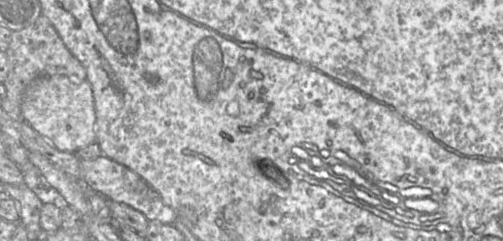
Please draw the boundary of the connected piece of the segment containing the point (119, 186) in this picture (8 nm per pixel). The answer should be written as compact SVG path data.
M105 155L95 159L80 159L80 163L81 179L94 192L110 201L123 203L140 211L150 222L168 225L175 222L177 214L174 209L166 205L160 195L133 170Z

